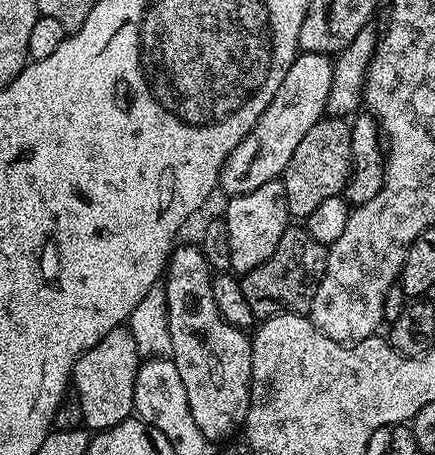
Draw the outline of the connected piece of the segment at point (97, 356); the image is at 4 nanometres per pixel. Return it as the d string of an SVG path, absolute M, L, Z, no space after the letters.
M124 325L114 328L87 352L73 366L72 389L81 406L82 423L90 431L106 430L115 424L125 422L133 414L135 400L135 376L143 356L135 344L135 336Z

